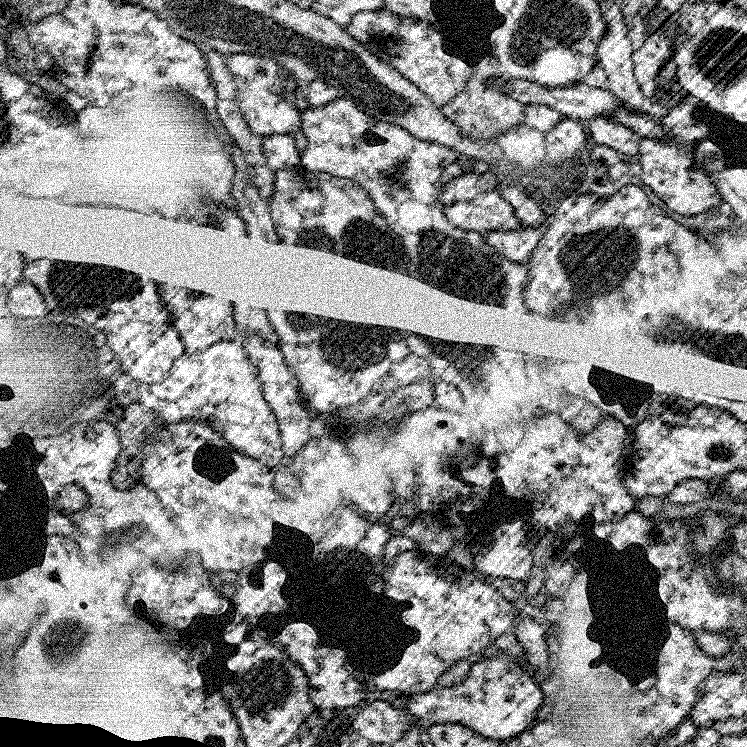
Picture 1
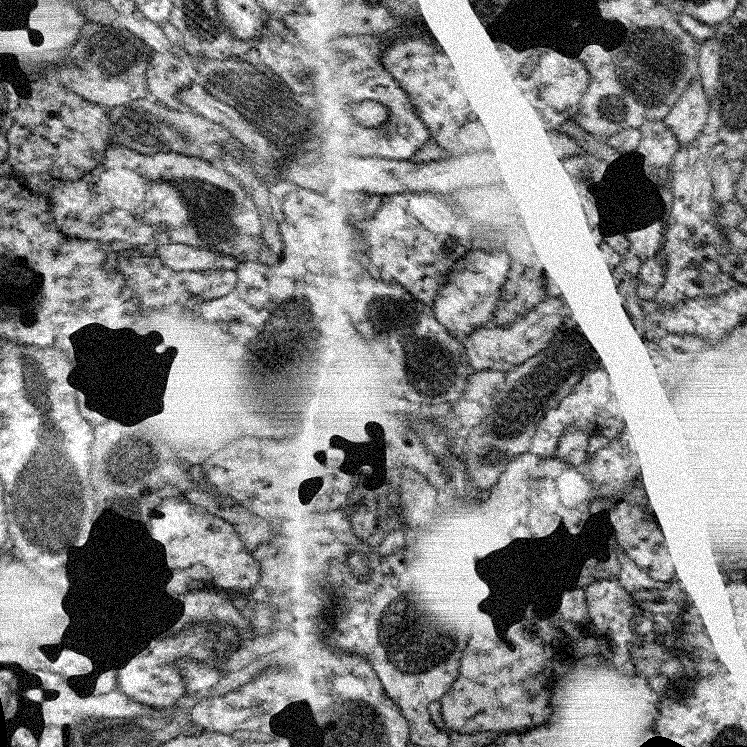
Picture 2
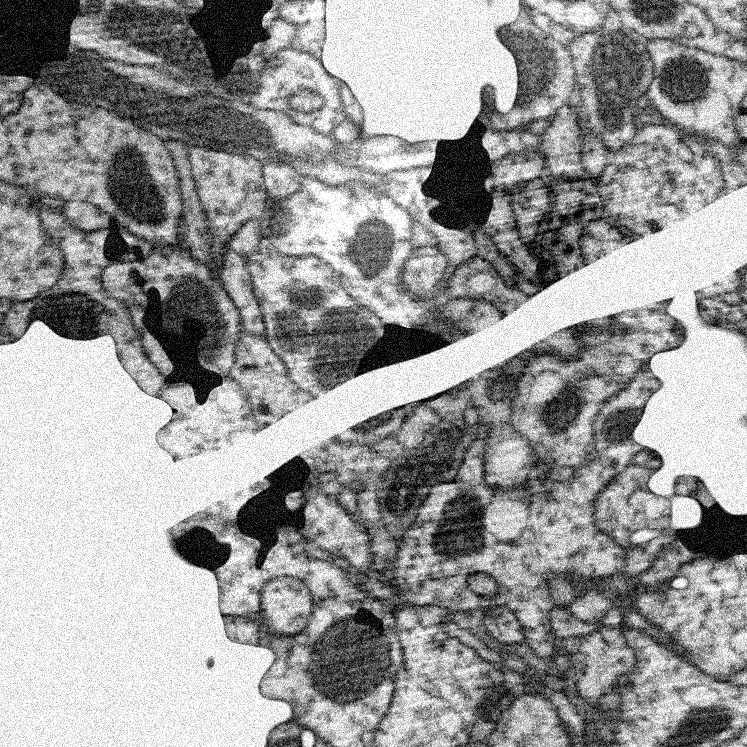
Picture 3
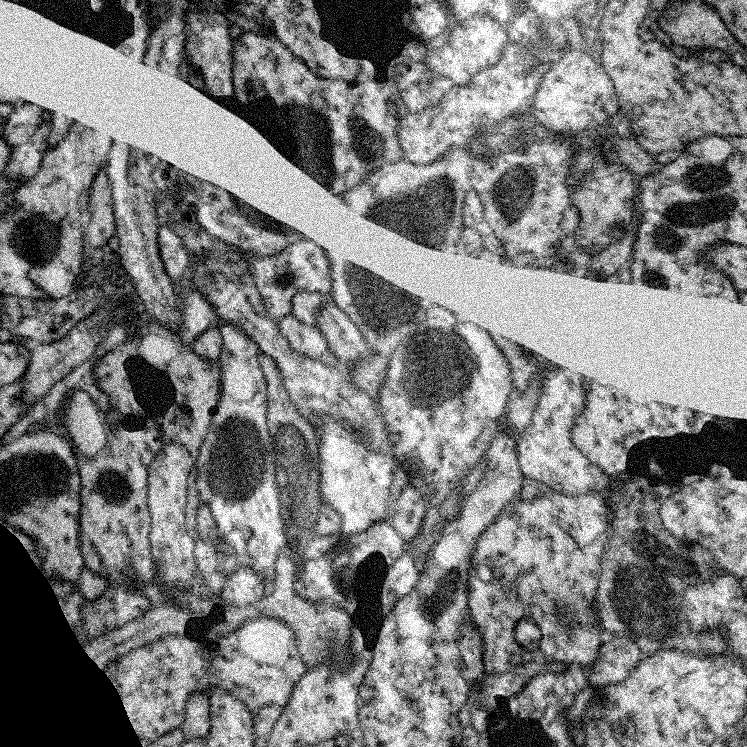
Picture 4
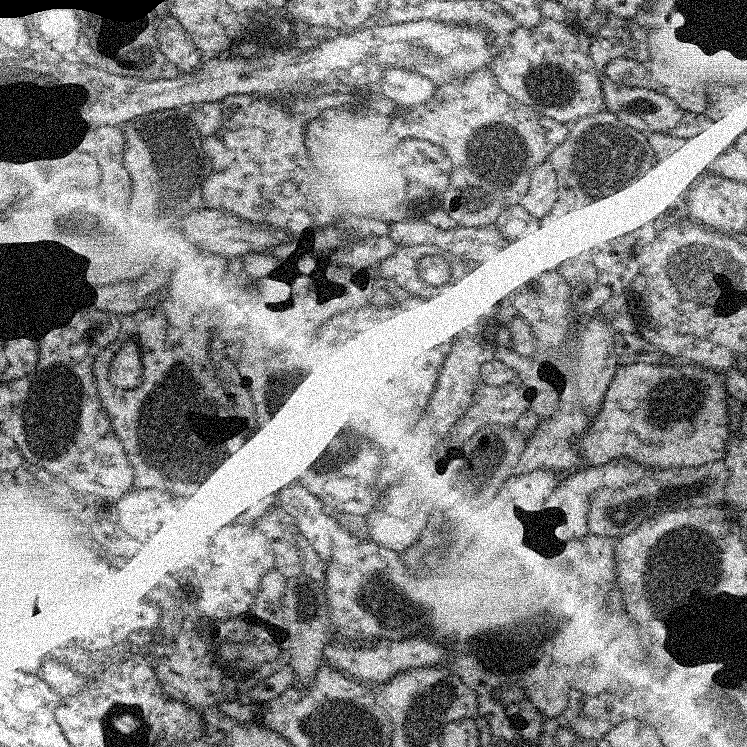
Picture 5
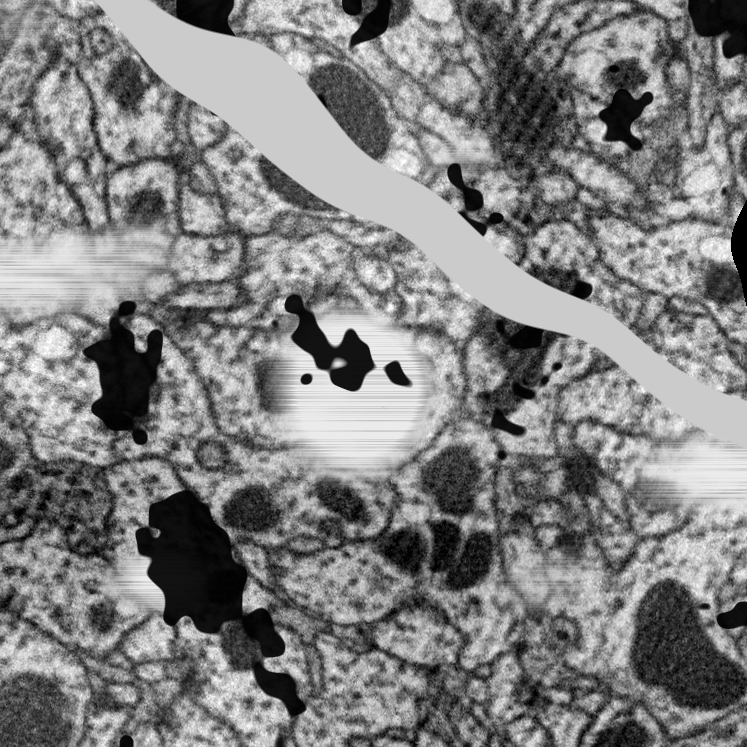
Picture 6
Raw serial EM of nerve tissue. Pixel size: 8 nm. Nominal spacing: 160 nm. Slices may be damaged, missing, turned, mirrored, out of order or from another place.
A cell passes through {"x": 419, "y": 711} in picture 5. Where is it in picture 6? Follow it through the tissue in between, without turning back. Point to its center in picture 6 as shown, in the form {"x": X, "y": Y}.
{"x": 364, "y": 693}

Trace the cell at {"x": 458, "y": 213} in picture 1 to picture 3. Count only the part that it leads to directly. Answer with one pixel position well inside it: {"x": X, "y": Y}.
{"x": 477, "y": 278}

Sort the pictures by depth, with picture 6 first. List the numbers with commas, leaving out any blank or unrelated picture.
6, 4, 1, 3, 2, 5

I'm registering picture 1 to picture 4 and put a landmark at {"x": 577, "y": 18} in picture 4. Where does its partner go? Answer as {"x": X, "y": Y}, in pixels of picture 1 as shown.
{"x": 554, "y": 603}

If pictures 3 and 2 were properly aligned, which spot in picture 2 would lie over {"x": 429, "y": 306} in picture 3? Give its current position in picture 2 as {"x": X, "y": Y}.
{"x": 498, "y": 315}

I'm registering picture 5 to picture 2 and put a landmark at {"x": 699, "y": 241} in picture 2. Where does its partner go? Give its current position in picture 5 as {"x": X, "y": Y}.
{"x": 575, "y": 358}

